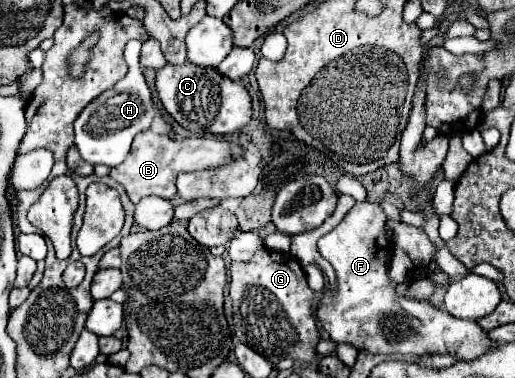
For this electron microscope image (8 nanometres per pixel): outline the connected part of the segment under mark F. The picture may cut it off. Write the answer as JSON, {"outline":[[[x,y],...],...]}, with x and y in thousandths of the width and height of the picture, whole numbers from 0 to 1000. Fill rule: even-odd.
{"outline":[[[691,537],[660,595],[617,638],[621,675],[641,690],[656,738],[652,775],[625,780],[614,823],[641,897],[652,907],[683,907],[691,923],[711,918],[711,929],[722,934],[882,934],[901,955],[963,918],[920,849],[885,844],[874,828],[843,817],[831,796],[800,796],[769,780],[769,754],[753,738],[765,653],[750,638],[746,590],[750,569],[738,542]]]}

